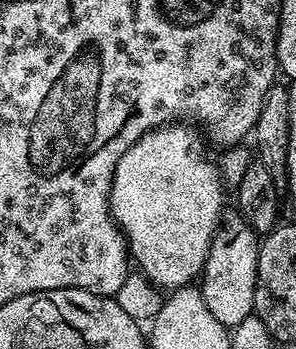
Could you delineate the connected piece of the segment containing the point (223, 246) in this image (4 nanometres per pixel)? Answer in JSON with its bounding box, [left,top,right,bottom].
[201,213,259,329]

